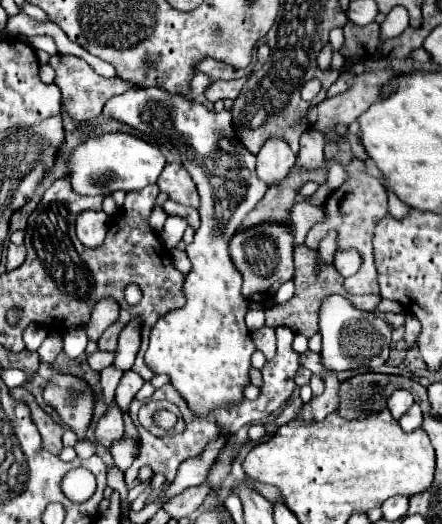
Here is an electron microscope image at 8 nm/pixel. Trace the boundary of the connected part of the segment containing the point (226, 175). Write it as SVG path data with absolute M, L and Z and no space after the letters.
M131 88L119 96L113 96L103 106L103 114L123 124L129 124L151 138L159 138L159 146L163 150L169 150L173 156L181 158L201 196L201 226L195 234L193 244L187 246L187 256L193 264L193 270L185 278L187 304L181 310L169 312L167 316L159 318L159 322L153 326L145 362L155 374L167 374L171 378L171 384L187 400L189 408L195 414L203 416L217 406L241 402L243 386L249 384L249 358L255 352L255 346L245 326L247 300L241 296L243 278L229 258L229 240L235 228L241 224L241 220L253 210L253 206L263 198L267 190L265 182L261 182L255 174L255 156L249 150L245 150L245 146L241 146L241 142L237 140L229 110L213 112L203 104L169 94L161 88Z

